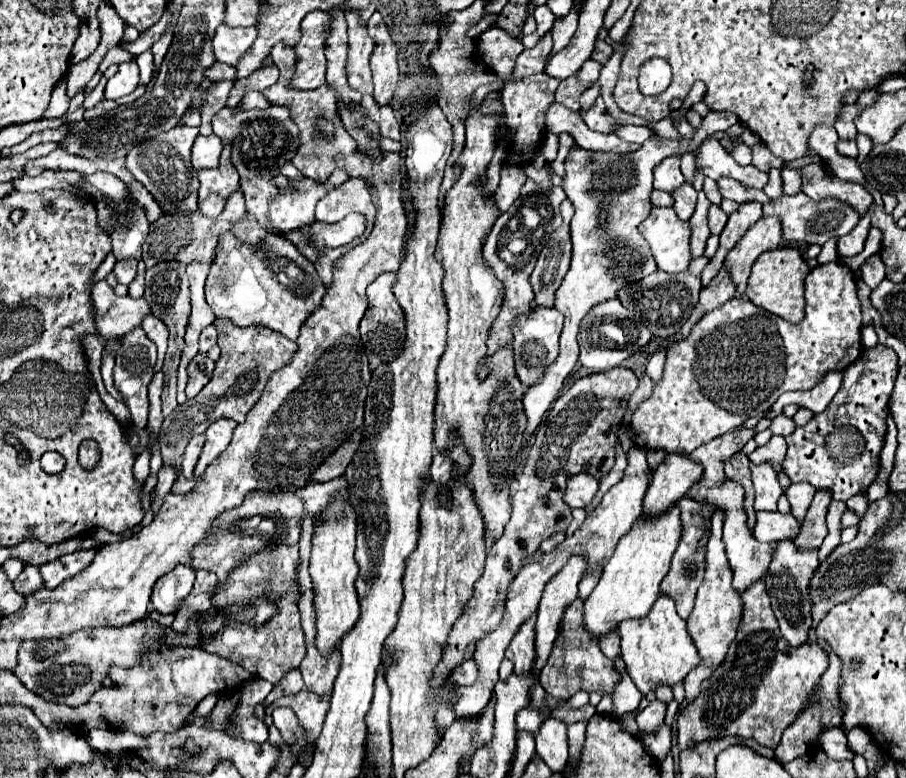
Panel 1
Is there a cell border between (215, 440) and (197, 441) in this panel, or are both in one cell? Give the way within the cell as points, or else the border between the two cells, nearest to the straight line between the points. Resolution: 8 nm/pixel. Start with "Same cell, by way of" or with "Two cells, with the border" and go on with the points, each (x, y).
Two cells, with the border (194, 478), (194, 471), (198, 459), (200, 458), (201, 452), (204, 448), (205, 434)

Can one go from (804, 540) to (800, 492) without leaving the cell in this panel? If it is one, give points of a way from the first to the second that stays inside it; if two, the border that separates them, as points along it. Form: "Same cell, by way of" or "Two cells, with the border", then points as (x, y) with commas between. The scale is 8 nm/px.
Two cells, with the border (801, 522), (804, 520), (807, 510), (809, 509), (810, 503), (812, 502), (812, 499), (814, 498), (814, 495), (816, 494), (817, 490)

